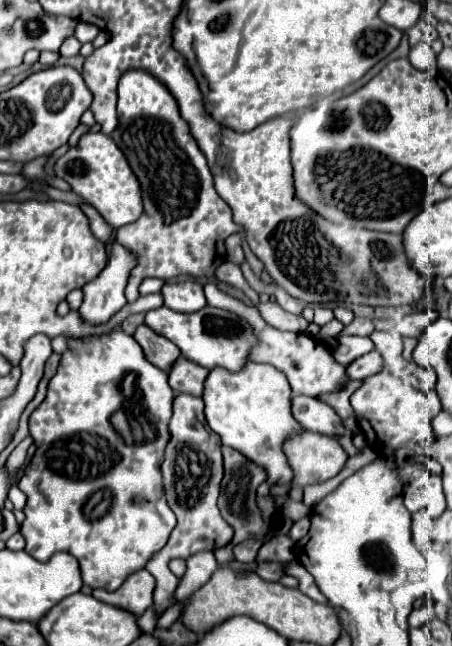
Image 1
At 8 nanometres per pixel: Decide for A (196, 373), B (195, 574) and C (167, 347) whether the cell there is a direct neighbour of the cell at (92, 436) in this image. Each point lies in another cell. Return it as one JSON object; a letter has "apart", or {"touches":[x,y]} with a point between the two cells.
{"A":{"touches":[169,383]},"B":"apart","C":{"touches":[146,356]}}

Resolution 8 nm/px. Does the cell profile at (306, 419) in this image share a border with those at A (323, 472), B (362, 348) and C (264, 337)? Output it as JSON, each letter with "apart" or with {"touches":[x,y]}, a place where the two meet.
{"A":{"touches":[320,433]},"B":"apart","C":{"touches":[306,395]}}

